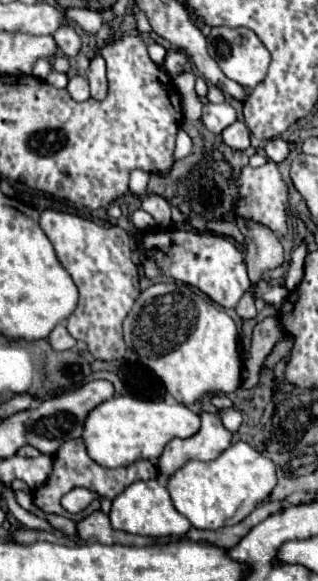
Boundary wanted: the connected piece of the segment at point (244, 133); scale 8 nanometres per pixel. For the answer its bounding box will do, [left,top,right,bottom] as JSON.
[223,121,249,151]

